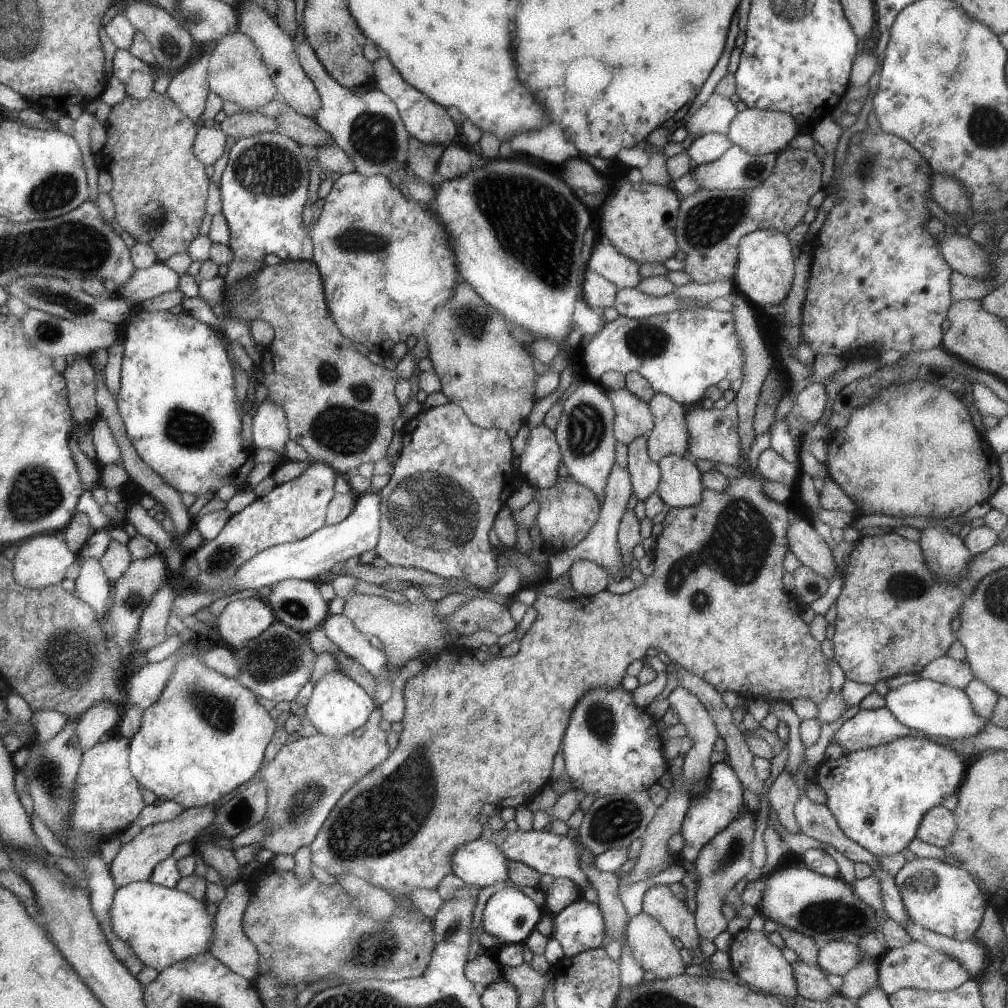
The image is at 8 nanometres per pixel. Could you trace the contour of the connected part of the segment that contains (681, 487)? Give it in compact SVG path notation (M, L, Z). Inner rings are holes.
M668 455L659 462L662 480L657 493L665 504L686 508L697 505L702 500L703 474L690 456Z

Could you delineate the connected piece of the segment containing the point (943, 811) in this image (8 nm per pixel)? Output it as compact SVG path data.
M943 804L935 806L924 816L917 833L922 842L944 848L951 844L957 830L955 814Z

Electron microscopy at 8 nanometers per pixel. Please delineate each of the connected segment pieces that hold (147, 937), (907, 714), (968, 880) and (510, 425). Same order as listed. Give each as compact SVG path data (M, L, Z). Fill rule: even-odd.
M148 880L119 888L111 915L116 932L136 949L143 966L162 972L175 962L210 950L215 920L208 915L206 906L205 901L196 900L176 887L168 888Z
M930 679L914 680L890 689L885 698L887 709L891 710L899 721L930 737L946 739L975 737L975 734L982 733L988 724L988 720L974 710L966 691Z
M918 857L907 862L895 876L906 912L910 920L938 934L967 941L974 938L983 924L984 897L972 876L956 866L942 864L938 859Z
M463 281L460 282L454 296L443 304L437 317L430 320L430 325L424 331L424 338L427 341L434 373L440 377L441 391L448 400L459 403L471 421L479 427L507 431L514 438L534 406L534 384L538 376L528 350L510 336L507 318L488 304L472 285Z

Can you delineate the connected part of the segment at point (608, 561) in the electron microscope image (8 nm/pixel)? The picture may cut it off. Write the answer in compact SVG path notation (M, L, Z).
M615 463L614 468L607 480L606 493L602 502L602 509L599 514L599 521L591 528L591 532L585 538L584 542L576 545L573 549L566 549L562 554L552 554L549 556L549 577L558 578L568 571L573 563L577 560L589 560L597 562L602 565L611 574L610 581L622 580L626 574L626 566L619 551L617 543L617 534L619 531L619 524L626 511L626 505L630 500L630 494L633 492L633 484L631 481L631 474L627 467Z

